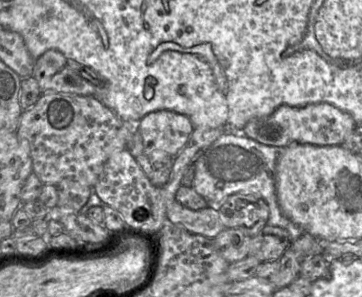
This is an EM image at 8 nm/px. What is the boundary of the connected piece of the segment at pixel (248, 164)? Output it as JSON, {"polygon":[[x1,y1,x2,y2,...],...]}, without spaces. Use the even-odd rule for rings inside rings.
{"polygon":[[224,131,195,161,196,172,193,188,207,201,209,207,217,207,217,210,219,210,219,206,228,196,235,193,248,193,262,198,269,207,267,224,287,230,292,242,298,239,305,231,286,217,279,206,275,182,277,157,278,148,259,143,240,132]]}

